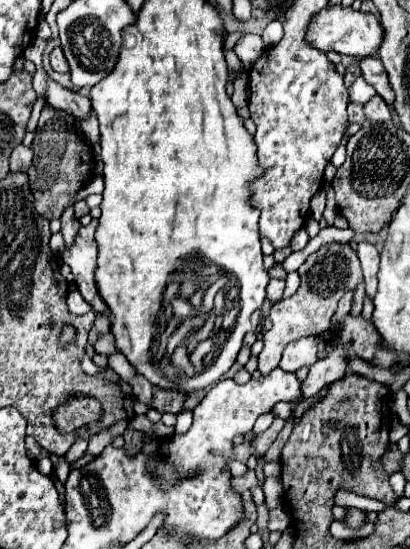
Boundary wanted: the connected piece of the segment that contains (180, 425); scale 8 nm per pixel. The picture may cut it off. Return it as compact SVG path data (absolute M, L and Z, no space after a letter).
M181 411L177 415L175 432L179 434L185 433L191 427L192 420L193 420L192 411Z

